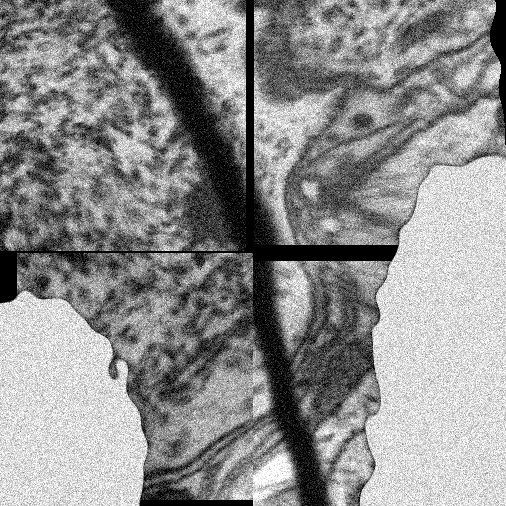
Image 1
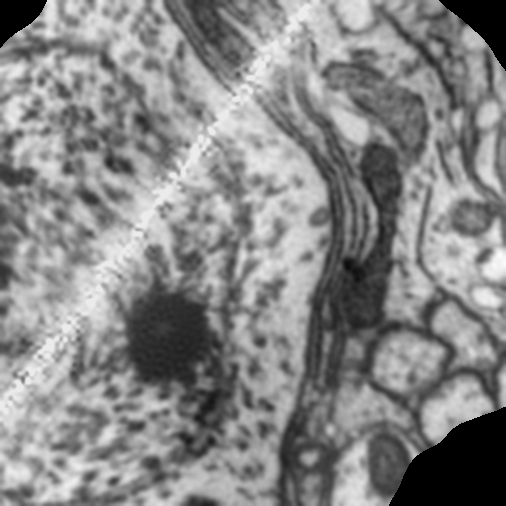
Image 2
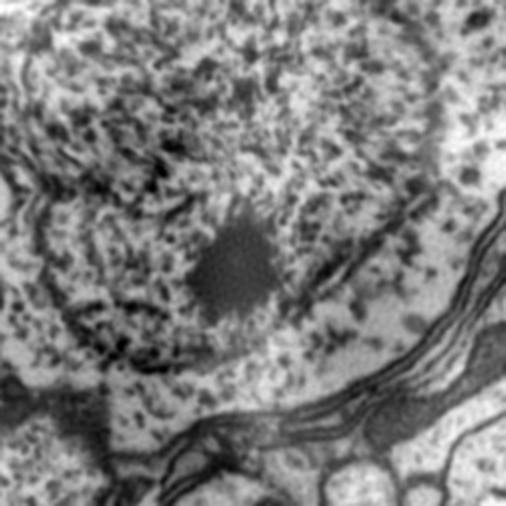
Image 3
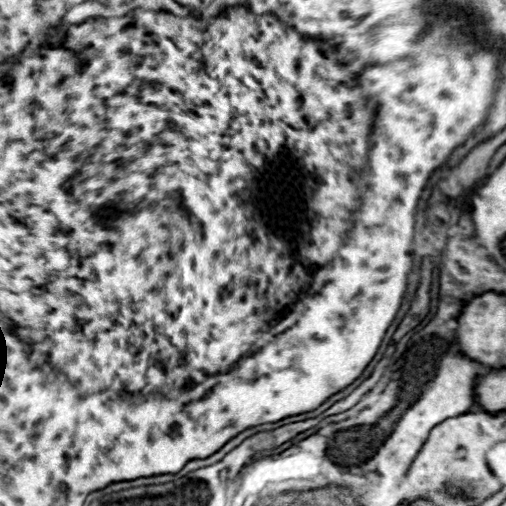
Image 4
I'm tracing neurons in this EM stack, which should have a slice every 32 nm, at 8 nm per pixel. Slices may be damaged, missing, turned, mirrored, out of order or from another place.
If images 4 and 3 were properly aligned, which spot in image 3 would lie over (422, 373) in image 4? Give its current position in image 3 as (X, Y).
(407, 421)

